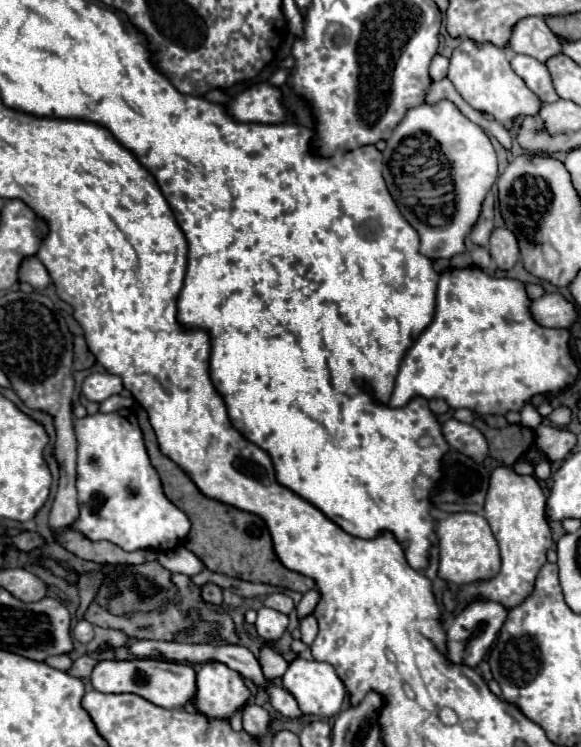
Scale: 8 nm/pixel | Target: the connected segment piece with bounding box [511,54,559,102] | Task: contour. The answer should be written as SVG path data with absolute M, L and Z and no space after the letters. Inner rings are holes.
M515 54L511 56L511 68L515 70L515 74L519 78L523 78L523 82L527 84L527 88L541 100L541 102L555 102L559 100L559 96L555 94L549 70L543 62L525 56L525 54Z

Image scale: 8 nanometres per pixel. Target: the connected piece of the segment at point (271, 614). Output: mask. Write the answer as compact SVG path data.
M263 606L257 612L255 626L257 626L259 636L265 642L277 642L283 636L283 632L287 630L287 626L289 626L289 616L283 614L283 612L277 612L273 608Z

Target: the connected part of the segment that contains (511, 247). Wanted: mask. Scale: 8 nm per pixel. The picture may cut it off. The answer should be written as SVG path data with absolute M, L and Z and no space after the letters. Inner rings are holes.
M495 228L489 242L489 254L499 270L511 270L519 260L517 238L507 228Z

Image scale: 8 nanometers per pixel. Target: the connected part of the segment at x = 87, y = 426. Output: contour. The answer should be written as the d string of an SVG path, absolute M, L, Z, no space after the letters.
M119 412L93 414L75 420L77 492L81 516L75 524L89 540L109 540L119 548L167 552L179 548L189 530L189 518L165 496L161 478L151 466L143 432Z

